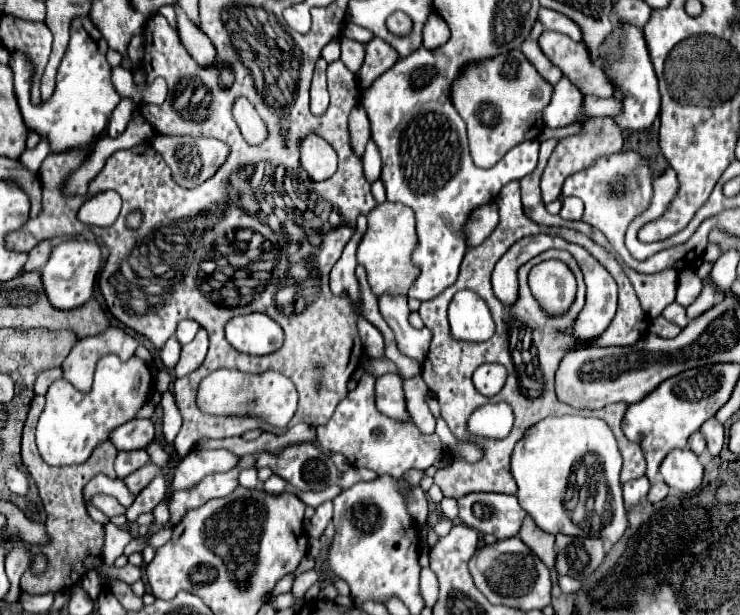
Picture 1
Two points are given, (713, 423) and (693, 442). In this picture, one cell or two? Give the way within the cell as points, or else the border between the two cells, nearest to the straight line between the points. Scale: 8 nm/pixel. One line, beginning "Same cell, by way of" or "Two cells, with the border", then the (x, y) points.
Two cells, with the border (700, 430), (703, 433), (703, 436), (705, 437), (707, 443), (706, 455)

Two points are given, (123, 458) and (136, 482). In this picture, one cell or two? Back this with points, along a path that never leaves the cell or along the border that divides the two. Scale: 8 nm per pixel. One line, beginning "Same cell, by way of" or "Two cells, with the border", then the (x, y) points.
Two cells, with the border (124, 480), (126, 477), (128, 477), (128, 475), (135, 473), (138, 469), (144, 468), (144, 465), (147, 465), (150, 462)

